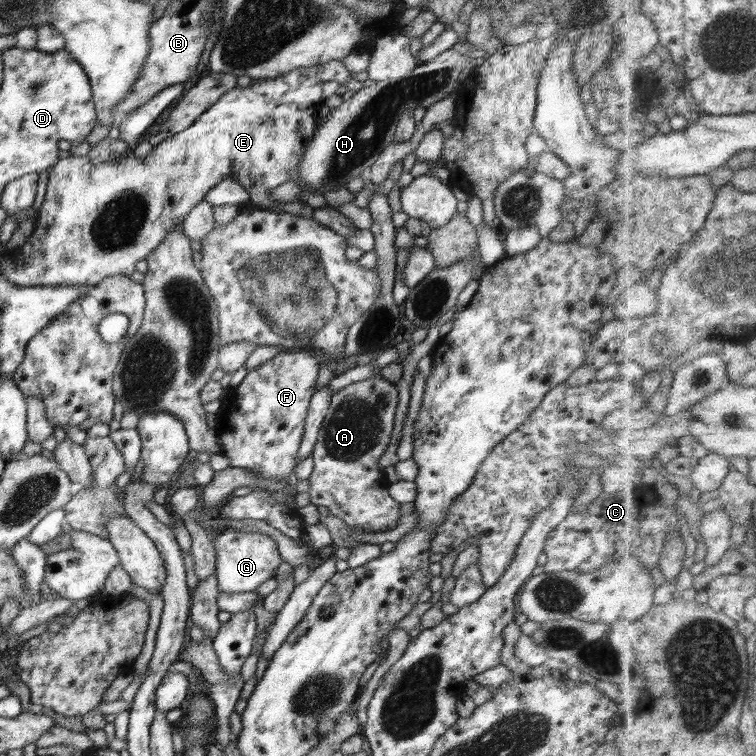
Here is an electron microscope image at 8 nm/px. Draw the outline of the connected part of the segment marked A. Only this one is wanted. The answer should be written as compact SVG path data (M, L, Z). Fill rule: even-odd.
M379 375L350 383L332 395L311 452L313 471L307 492L312 504L326 506L330 514L350 527L389 531L401 519L400 503L389 495L389 482L378 466L378 460L390 445L398 401L397 386Z

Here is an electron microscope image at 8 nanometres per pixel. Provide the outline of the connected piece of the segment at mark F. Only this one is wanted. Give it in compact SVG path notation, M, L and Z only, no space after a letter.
M310 351L280 352L258 368L248 371L242 382L231 388L229 394L222 399L223 403L216 414L218 417L214 425L214 430L220 438L222 454L230 458L230 467L245 468L273 481L287 480L296 466L304 419L316 388L316 378L318 378L321 362L322 360L310 354Z

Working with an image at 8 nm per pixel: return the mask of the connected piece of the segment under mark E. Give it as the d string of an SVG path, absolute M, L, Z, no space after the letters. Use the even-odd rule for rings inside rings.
M310 65L309 67L300 67L292 69L290 72L284 73L281 77L272 77L271 79L253 79L252 82L246 87L236 86L232 90L225 92L206 112L203 112L188 128L182 130L182 132L176 133L174 136L167 138L166 140L160 141L160 144L157 144L156 147L150 152L150 154L144 160L140 160L134 156L134 154L129 154L129 156L125 156L124 158L120 158L118 161L104 162L100 164L92 164L87 156L73 156L71 155L68 158L60 158L54 166L51 167L50 177L48 178L48 188L46 188L46 196L44 198L44 203L40 210L37 212L37 218L35 220L34 230L32 235L26 240L23 247L18 247L13 249L12 252L3 255L2 265L2 274L9 280L12 281L12 284L16 284L16 286L22 286L22 288L32 288L36 286L80 286L87 285L90 288L96 287L100 282L103 282L106 278L110 276L118 275L126 275L131 276L135 272L136 263L139 260L144 260L158 245L162 244L162 240L166 238L166 234L168 234L168 230L170 228L174 228L174 226L178 226L182 220L191 212L192 209L196 207L200 202L204 201L206 194L212 190L212 188L216 187L225 177L231 177L233 180L236 180L244 189L249 193L249 203L252 204L255 208L260 208L262 210L274 211L277 210L277 203L273 200L270 200L268 196L268 191L274 190L278 188L281 184L284 184L288 181L294 181L299 185L299 189L301 192L305 193L308 191L308 187L302 183L302 179L300 179L300 173L298 173L298 164L302 162L302 156L304 156L304 152L306 152L306 145L308 141L313 137L314 132L316 132L316 127L318 126L318 117L320 108L325 104L324 103L324 94L322 93L322 83L323 80L317 77L317 70L319 70L319 65Z

